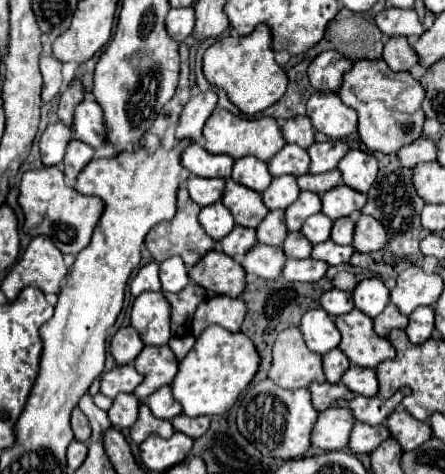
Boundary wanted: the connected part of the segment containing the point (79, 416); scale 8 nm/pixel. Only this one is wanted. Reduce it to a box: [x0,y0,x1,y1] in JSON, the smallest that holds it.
[72,408,92,442]

